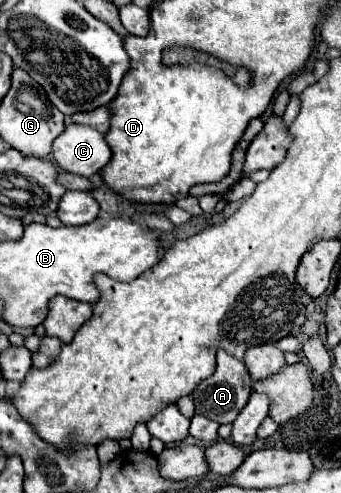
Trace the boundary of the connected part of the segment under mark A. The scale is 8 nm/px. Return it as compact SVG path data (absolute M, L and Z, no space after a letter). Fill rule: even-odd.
M218 349L216 361L218 361L216 373L212 377L200 381L196 385L196 389L192 391L194 413L210 417L210 419L214 419L218 423L232 423L238 417L238 413L242 411L242 407L248 403L248 397L252 393L252 381L250 381L250 375L248 375L244 363L238 361L236 357L228 355L226 351Z

